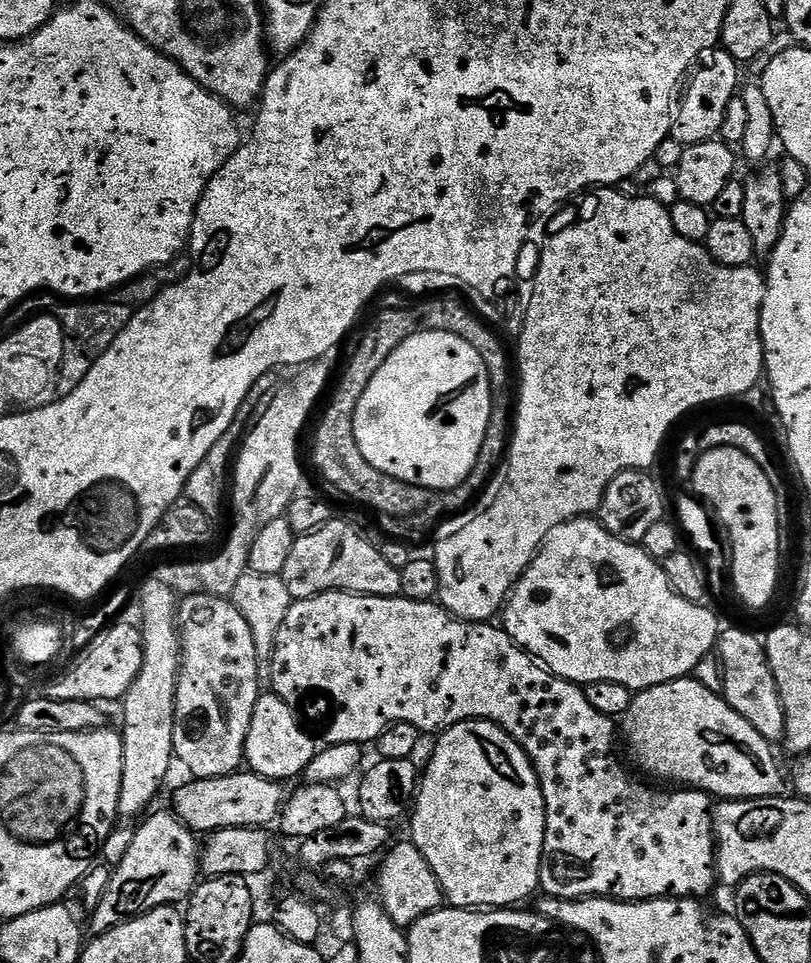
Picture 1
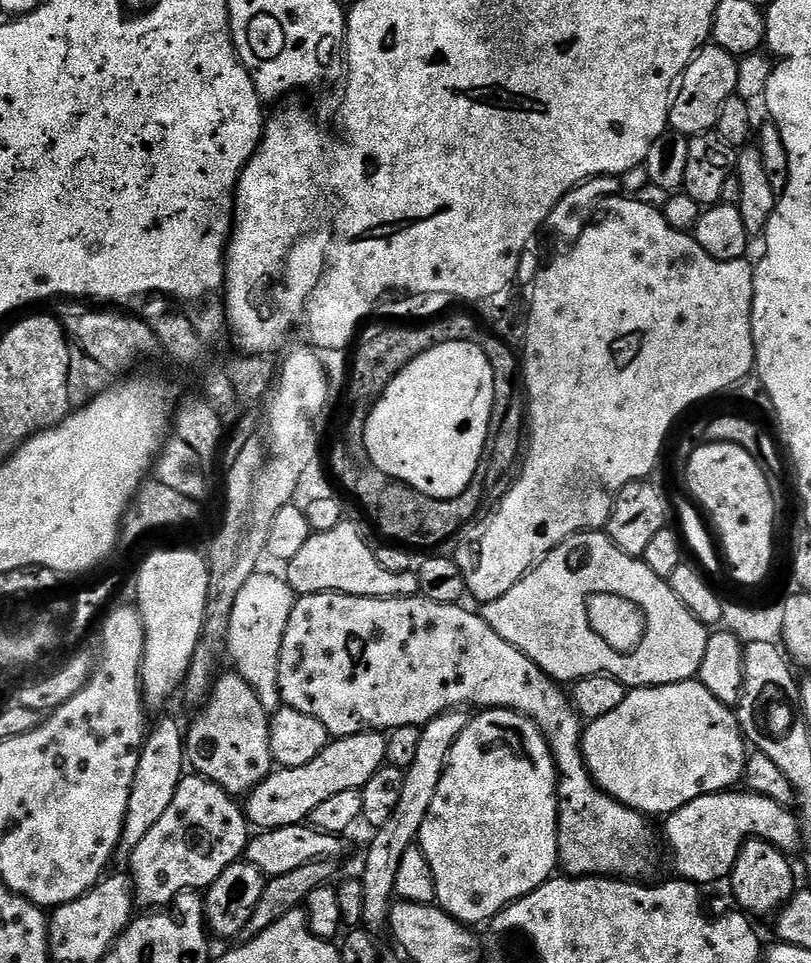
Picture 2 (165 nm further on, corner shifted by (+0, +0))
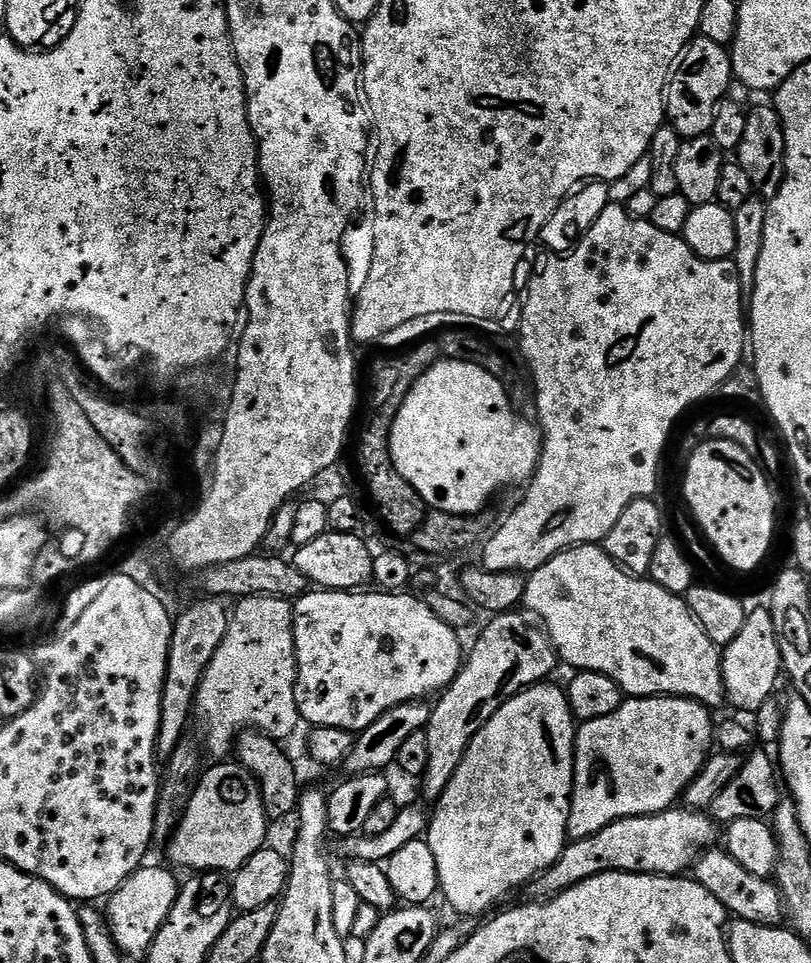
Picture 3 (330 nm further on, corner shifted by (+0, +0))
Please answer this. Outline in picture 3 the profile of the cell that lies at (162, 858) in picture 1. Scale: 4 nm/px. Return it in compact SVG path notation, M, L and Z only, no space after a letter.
M216 762L212 769L199 777L192 789L190 806L176 828L166 849L166 856L177 869L192 868L193 873L235 872L250 859L268 840L270 817L264 809L260 785L243 764Z

